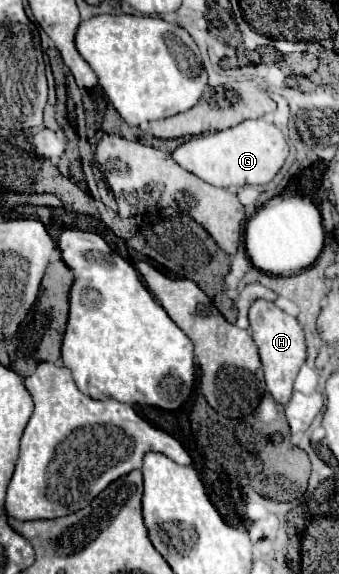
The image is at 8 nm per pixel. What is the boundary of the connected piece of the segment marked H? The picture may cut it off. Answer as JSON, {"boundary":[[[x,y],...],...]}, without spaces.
{"boundary":[[[256,299],[250,307],[250,333],[254,337],[254,343],[262,359],[266,389],[280,405],[286,405],[286,401],[292,395],[292,383],[298,375],[298,369],[306,361],[306,345],[304,345],[302,327],[296,317],[284,313],[272,301]]]}

